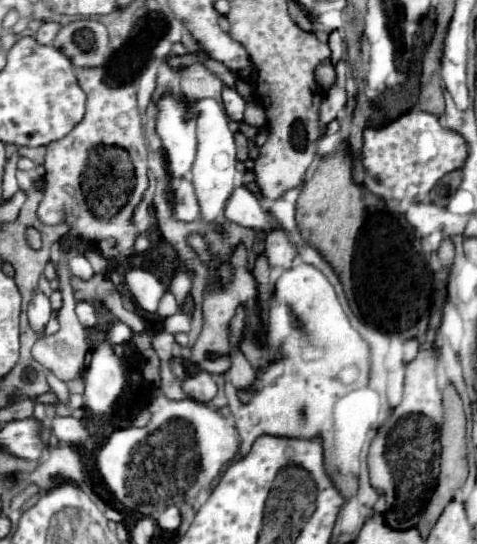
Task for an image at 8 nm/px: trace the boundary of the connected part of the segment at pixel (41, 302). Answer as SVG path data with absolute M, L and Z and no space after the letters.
M34 291L30 305L28 305L28 321L30 321L32 329L38 335L44 335L42 331L44 331L44 325L48 323L50 317L52 317L52 307L50 307L48 297L42 291Z

